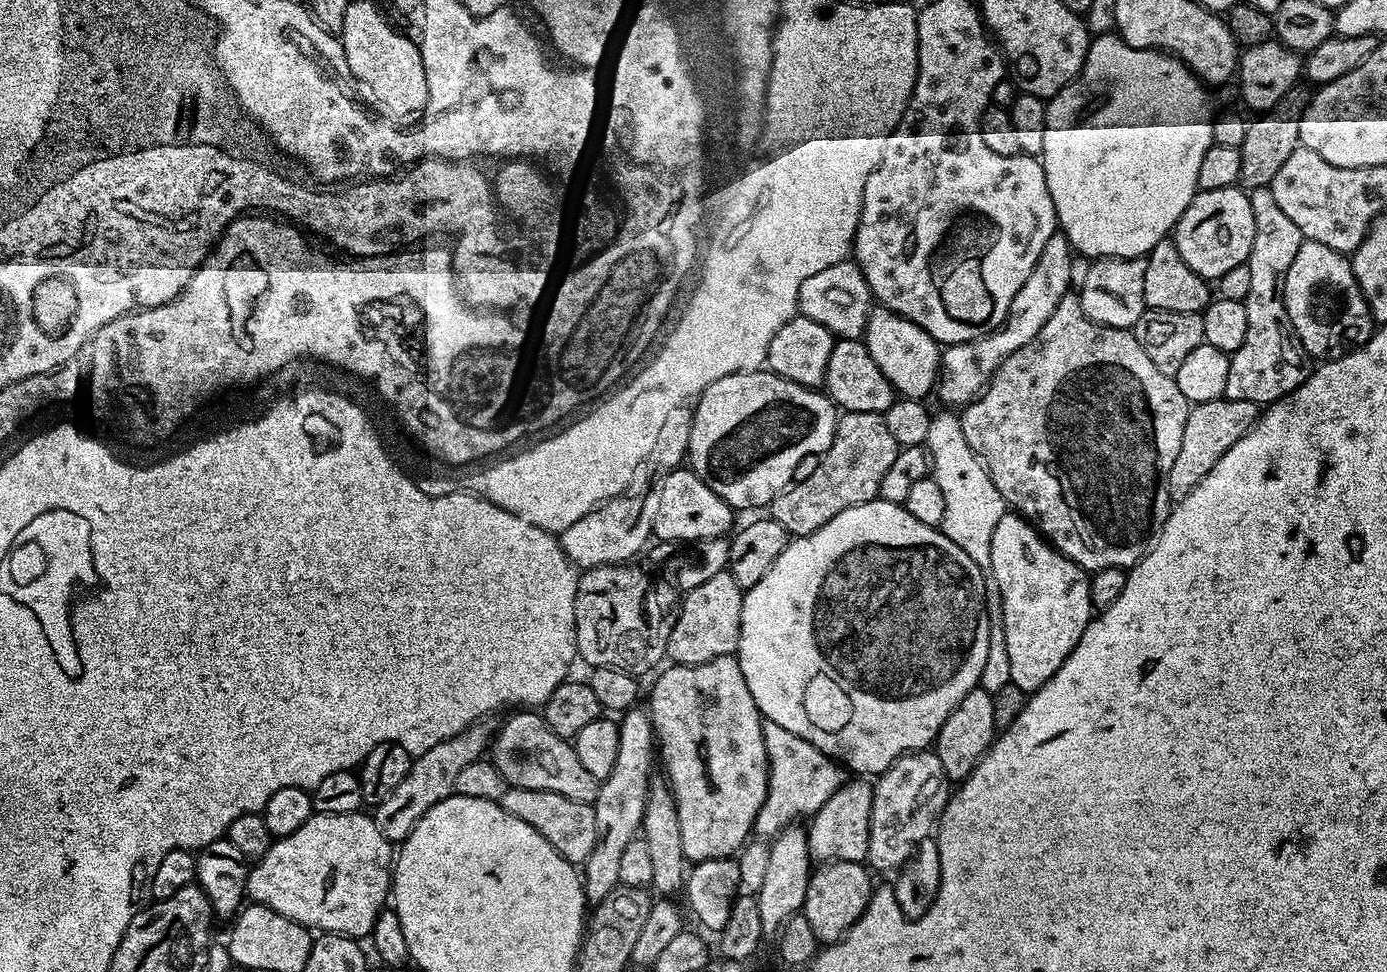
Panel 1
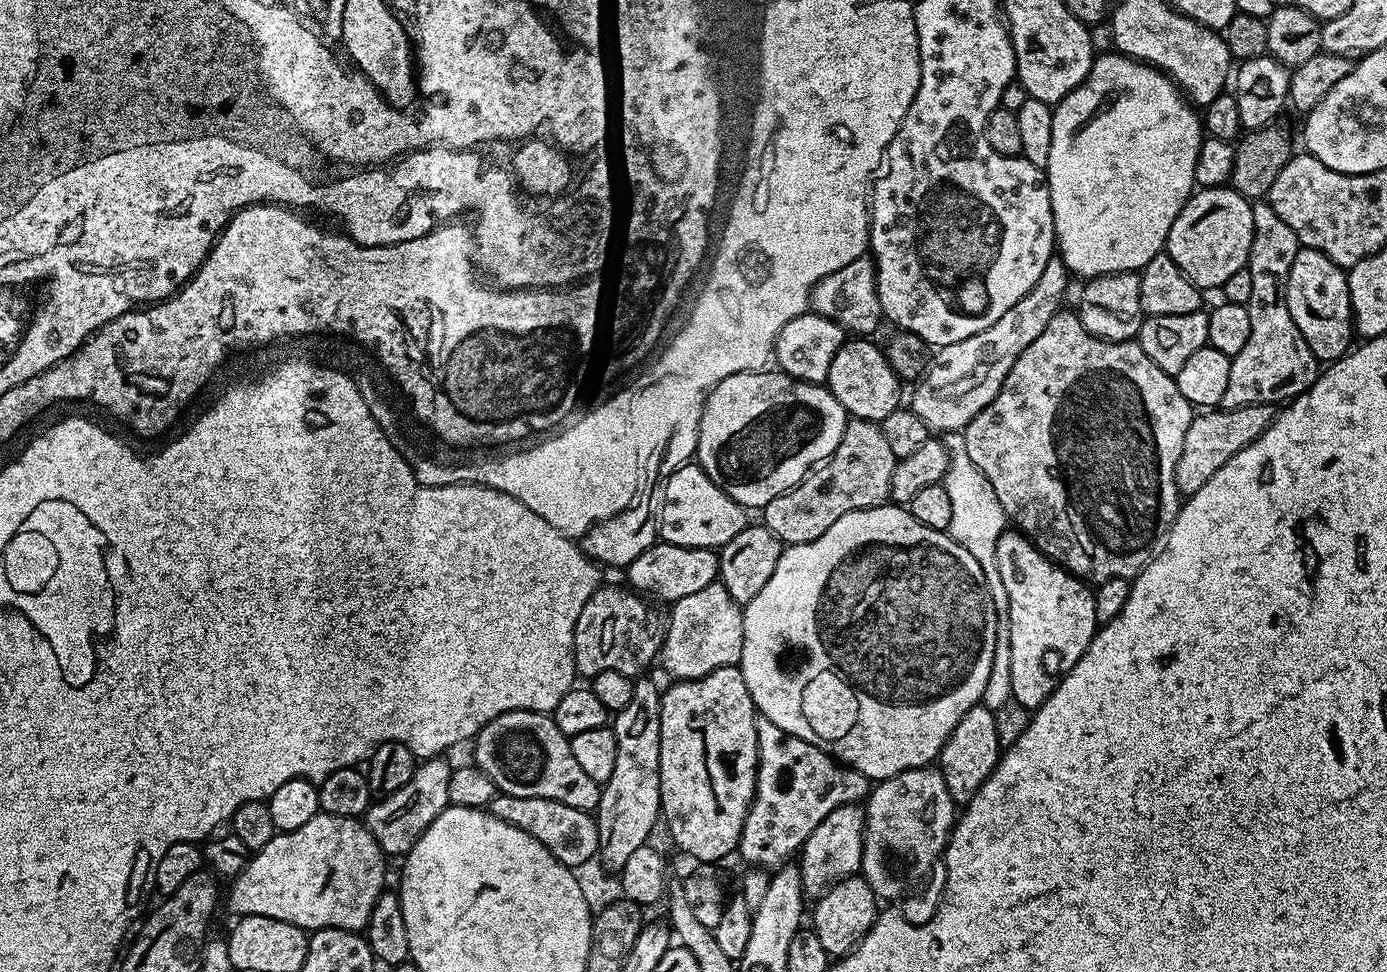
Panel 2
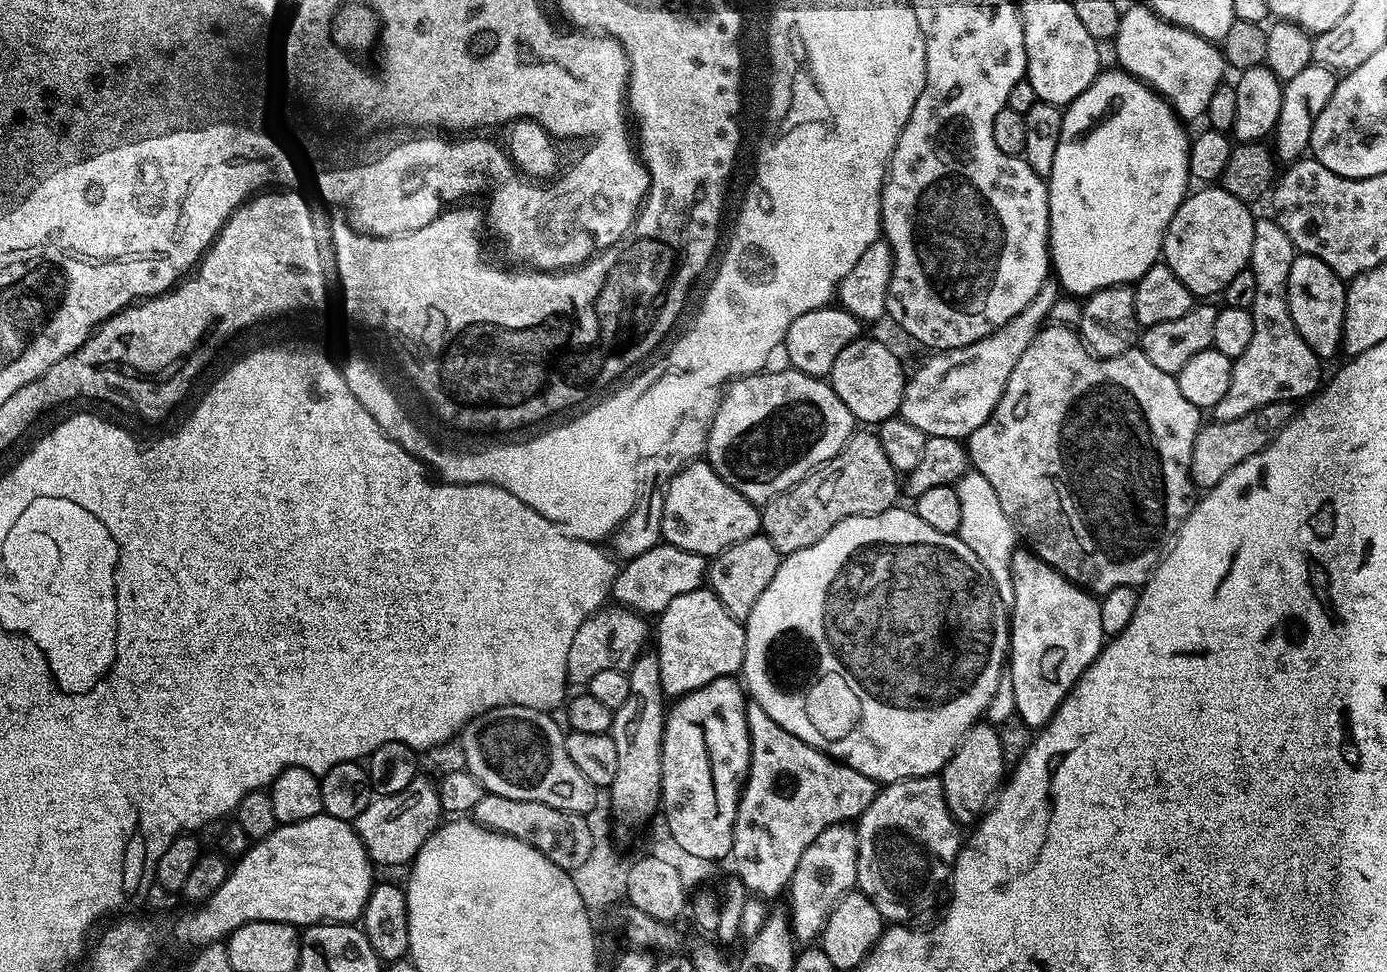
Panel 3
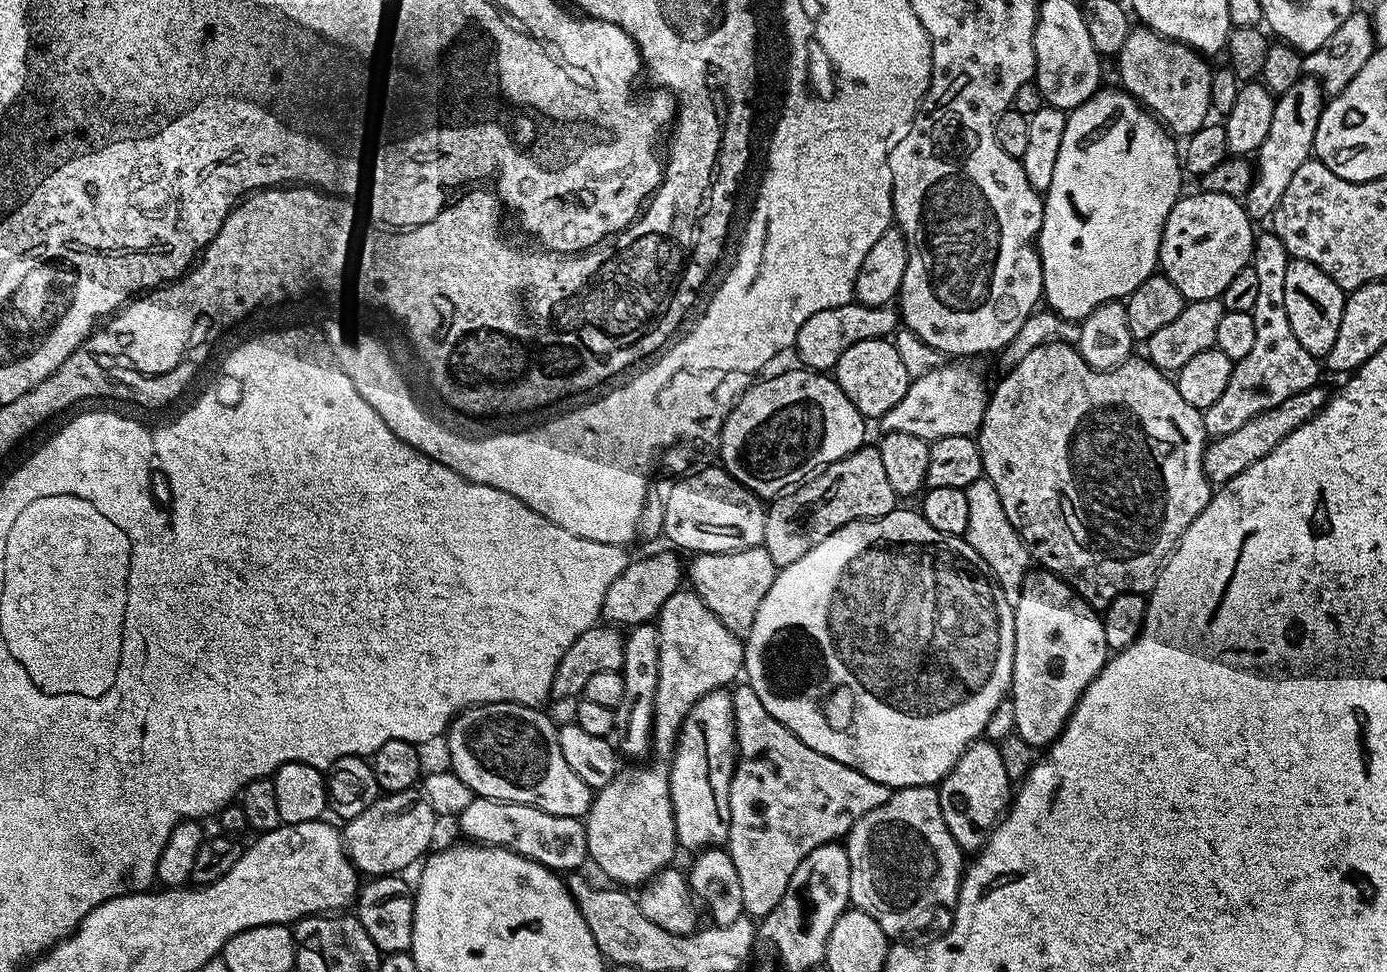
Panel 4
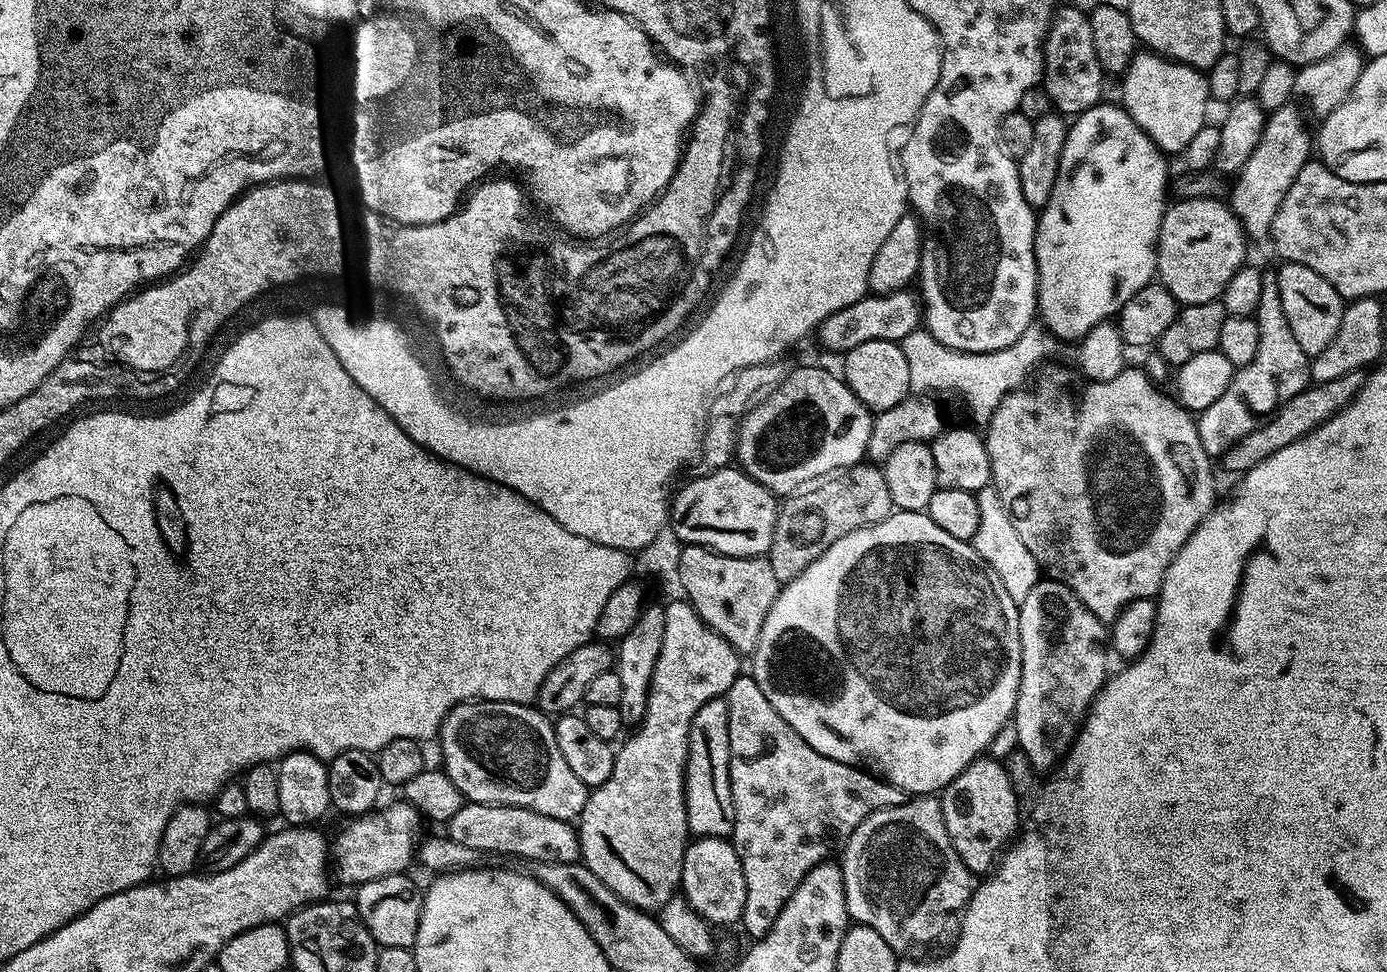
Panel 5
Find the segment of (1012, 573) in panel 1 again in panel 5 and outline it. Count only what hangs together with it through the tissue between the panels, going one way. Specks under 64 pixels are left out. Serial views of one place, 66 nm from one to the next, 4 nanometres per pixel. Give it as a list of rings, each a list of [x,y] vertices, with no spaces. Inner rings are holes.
[[[1051,578],[1040,579],[1034,586],[1034,590],[1030,590],[1030,594],[1026,594],[1026,598],[1018,607],[1020,609],[1020,641],[1022,642],[1022,678],[1020,679],[1020,693],[1016,699],[1014,713],[1014,723],[1018,730],[1018,748],[1025,752],[1036,770],[1042,770],[1042,768],[1052,770],[1068,755],[1068,749],[1072,747],[1072,741],[1075,740],[1081,724],[1084,723],[1085,715],[1088,709],[1091,708],[1092,701],[1096,699],[1096,695],[1100,693],[1100,689],[1104,686],[1106,679],[1106,673],[1104,673],[1106,625],[1098,618],[1094,618],[1094,614],[1090,614],[1090,610],[1086,610],[1086,606],[1082,606],[1080,599],[1066,585]]]

